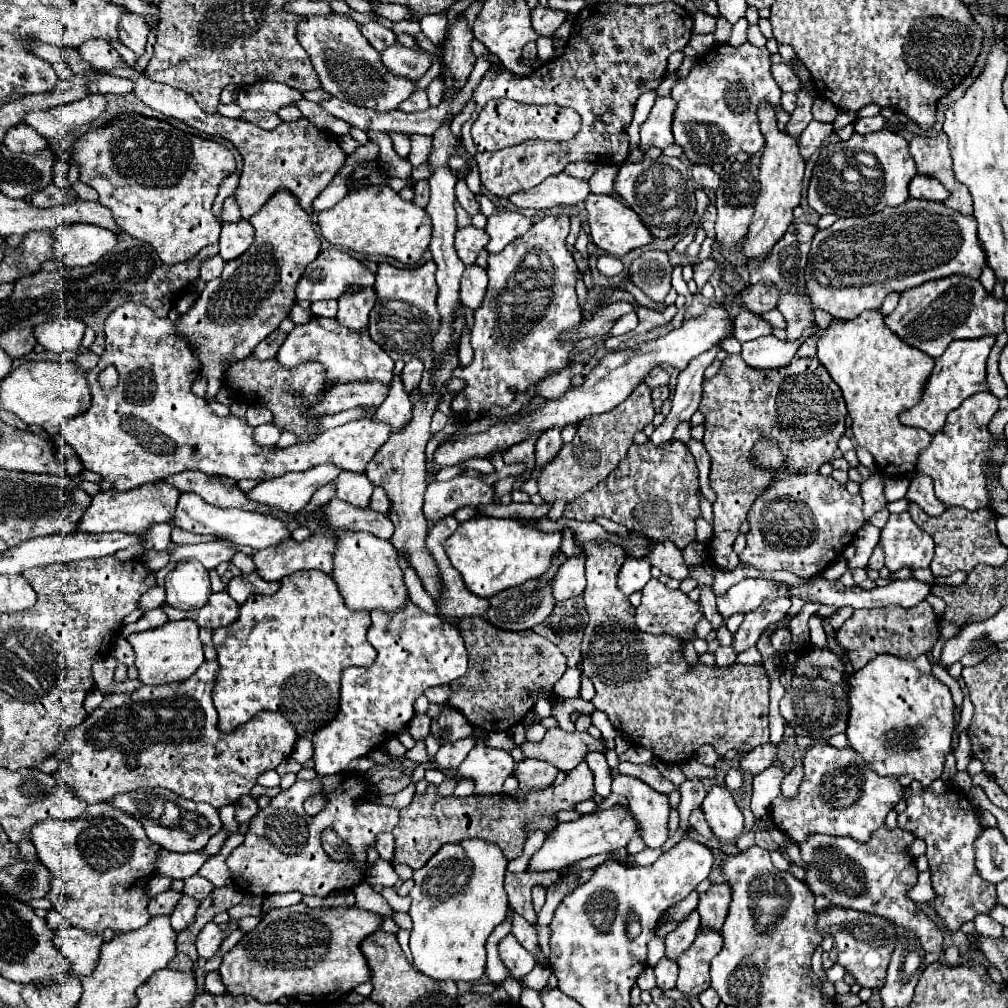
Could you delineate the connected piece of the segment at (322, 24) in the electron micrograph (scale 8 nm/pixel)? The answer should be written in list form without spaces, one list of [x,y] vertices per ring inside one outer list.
[[[333,14],[329,18],[323,16],[305,16],[305,22],[299,24],[297,28],[297,38],[301,42],[301,46],[307,50],[311,64],[323,84],[323,90],[329,92],[335,98],[341,98],[345,102],[355,102],[355,106],[367,106],[379,112],[387,112],[387,110],[395,110],[399,106],[399,102],[407,100],[415,90],[415,82],[407,80],[407,78],[399,78],[397,74],[391,74],[383,62],[381,62],[381,54],[365,40],[365,36],[359,30],[359,24],[343,14]]]

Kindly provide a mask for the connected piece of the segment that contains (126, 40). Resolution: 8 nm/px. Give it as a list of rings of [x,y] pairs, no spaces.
[[[131,12],[123,14],[123,22],[119,22],[119,38],[127,48],[131,48],[135,54],[143,54],[147,44],[147,34],[149,28],[141,16]]]

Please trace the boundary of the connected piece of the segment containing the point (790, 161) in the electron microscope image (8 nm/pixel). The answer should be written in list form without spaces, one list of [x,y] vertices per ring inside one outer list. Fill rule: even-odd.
[[[759,106],[759,122],[761,122],[761,132],[765,136],[765,150],[761,156],[761,172],[759,172],[759,198],[755,204],[755,214],[749,224],[747,238],[743,242],[743,256],[747,260],[765,260],[775,242],[787,232],[789,224],[793,222],[793,210],[801,204],[801,182],[803,182],[803,170],[805,162],[799,154],[797,142],[787,134],[777,128],[775,122],[775,110],[773,106]]]

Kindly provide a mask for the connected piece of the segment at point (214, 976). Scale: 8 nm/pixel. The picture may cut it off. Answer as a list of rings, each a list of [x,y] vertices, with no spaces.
[[[211,972],[205,976],[205,992],[211,992],[211,994],[223,994],[225,992],[225,986],[223,986],[217,972]]]

